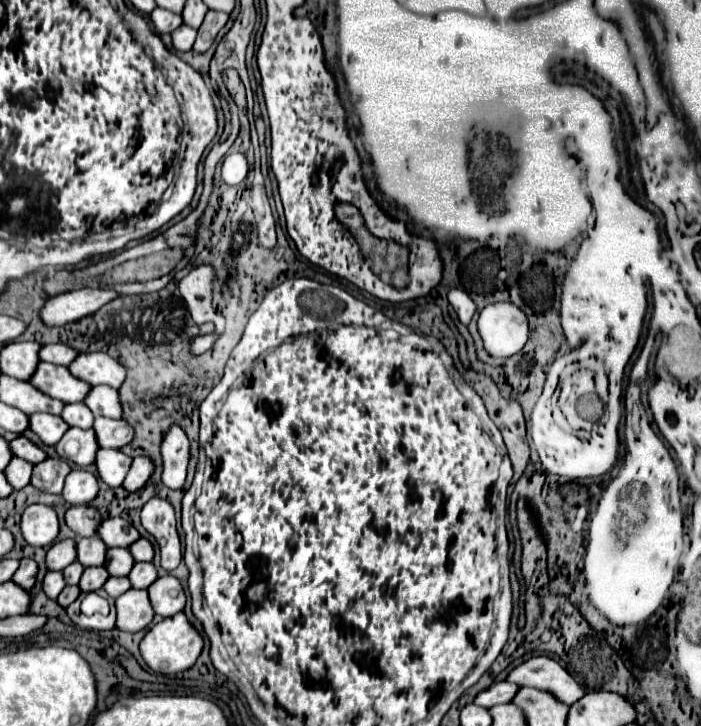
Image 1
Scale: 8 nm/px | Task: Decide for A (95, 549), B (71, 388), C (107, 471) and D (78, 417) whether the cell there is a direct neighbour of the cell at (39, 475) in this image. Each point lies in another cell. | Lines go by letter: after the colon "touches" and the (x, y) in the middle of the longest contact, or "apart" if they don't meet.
A: apart
B: apart
C: apart
D: apart

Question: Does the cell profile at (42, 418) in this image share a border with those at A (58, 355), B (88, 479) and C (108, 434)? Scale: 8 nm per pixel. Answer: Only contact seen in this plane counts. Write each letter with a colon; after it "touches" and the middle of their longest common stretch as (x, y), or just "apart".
A: apart
B: apart
C: apart

